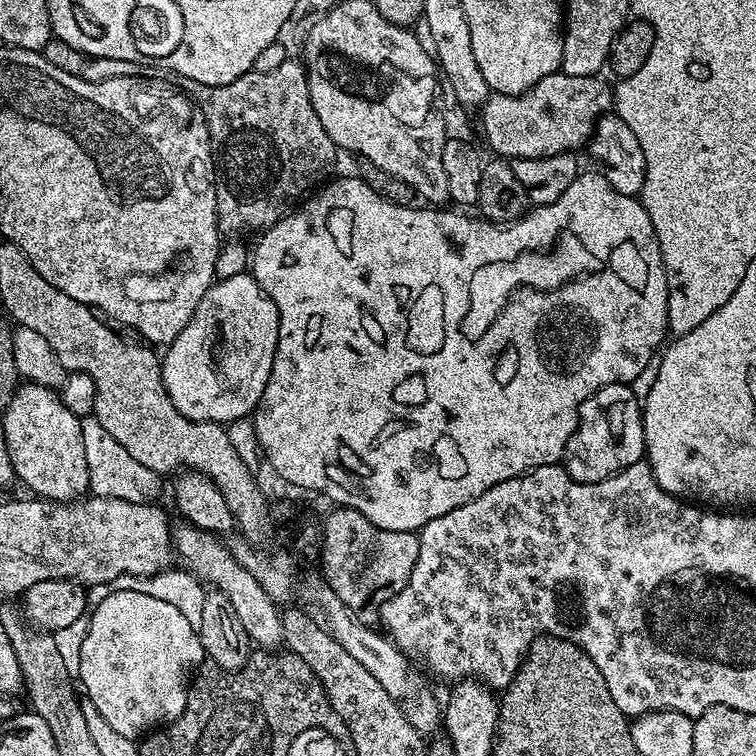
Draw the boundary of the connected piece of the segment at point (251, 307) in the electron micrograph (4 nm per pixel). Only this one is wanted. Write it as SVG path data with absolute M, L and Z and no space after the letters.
M247 271L239 272L236 276L225 276L217 279L212 287L206 290L202 302L198 302L198 310L190 318L190 322L186 322L182 334L178 334L178 338L174 338L174 342L167 345L165 352L168 353L163 353L162 376L164 378L164 385L166 386L166 394L170 398L170 402L174 402L174 406L178 406L178 410L182 410L182 414L186 414L186 418L190 418L191 420L214 422L215 424L227 426L234 420L243 420L251 417L256 411L262 394L266 390L266 382L270 382L270 370L274 366L274 350L278 350L279 321L278 306L274 306L274 302L265 294L262 286L258 286L258 282Z

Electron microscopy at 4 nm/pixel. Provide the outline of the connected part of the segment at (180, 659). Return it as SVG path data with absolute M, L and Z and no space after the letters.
M138 590L109 591L91 612L87 617L88 629L84 632L84 641L80 644L83 695L94 702L107 725L127 739L136 740L161 726L173 724L182 710L186 710L190 681L196 669L206 660L198 629L190 626L182 610L170 606L170 602L150 598L150 594L142 594Z

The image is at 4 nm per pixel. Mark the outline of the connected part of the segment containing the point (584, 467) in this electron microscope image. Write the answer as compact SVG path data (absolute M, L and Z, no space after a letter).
M627 384L602 386L586 402L582 402L576 429L566 442L564 469L578 482L597 484L634 462L645 459L644 414L642 400L636 396L635 387Z

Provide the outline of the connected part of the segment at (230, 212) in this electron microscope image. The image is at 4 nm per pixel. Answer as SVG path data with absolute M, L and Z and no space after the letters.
M289 58L278 66L278 70L247 72L226 86L195 85L194 99L204 115L208 138L212 141L214 168L218 173L215 177L216 214L221 225L257 230L271 228L309 191L307 188L312 183L316 186L325 183L338 149L330 134L326 134L322 122L318 122L318 114L314 114L308 89L308 69L299 59Z

